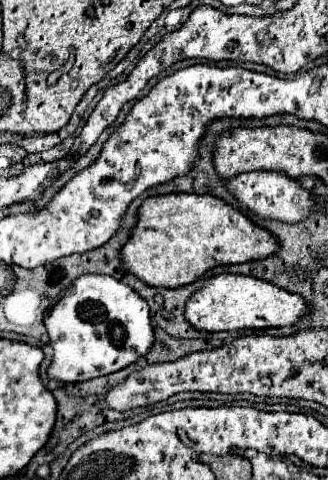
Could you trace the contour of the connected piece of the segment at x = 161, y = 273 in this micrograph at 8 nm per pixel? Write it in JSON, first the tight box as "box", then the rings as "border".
{"box":[120,194,276,288],"border":[[[164,194],[150,196],[138,208],[138,220],[130,230],[130,238],[120,248],[120,268],[126,274],[140,278],[144,284],[154,288],[178,288],[194,282],[206,270],[214,266],[240,264],[248,260],[260,260],[270,256],[276,250],[276,240],[256,224],[252,224],[244,214],[228,206],[226,202],[214,196],[196,196],[196,194]]]}

